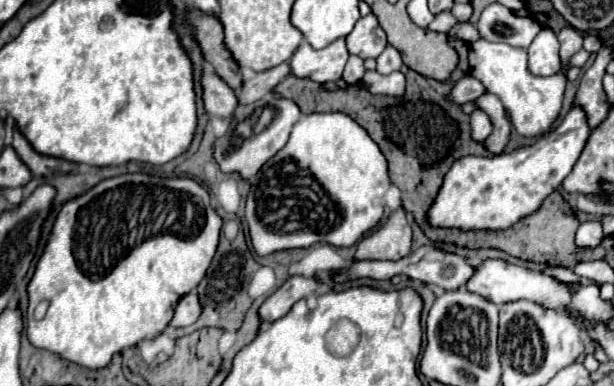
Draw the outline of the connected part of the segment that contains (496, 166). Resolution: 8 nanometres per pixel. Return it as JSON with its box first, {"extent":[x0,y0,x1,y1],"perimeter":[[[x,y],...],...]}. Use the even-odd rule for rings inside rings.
{"extent":[426,109,590,231],"perimeter":[[[570,109],[568,115],[564,117],[564,121],[560,123],[558,129],[542,135],[534,145],[526,145],[526,147],[516,147],[510,153],[500,153],[500,155],[492,155],[492,157],[464,157],[458,159],[450,171],[444,175],[444,183],[436,195],[436,199],[432,201],[426,219],[430,227],[456,227],[462,231],[502,231],[502,229],[510,229],[512,225],[516,225],[520,219],[536,213],[544,199],[548,195],[552,195],[560,183],[564,181],[564,177],[572,171],[574,163],[578,161],[586,139],[590,135],[590,127],[586,123],[584,111],[580,109]]]}

